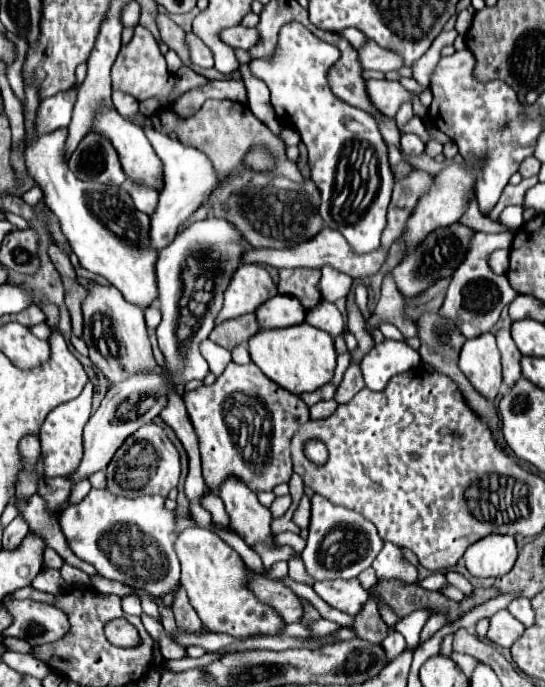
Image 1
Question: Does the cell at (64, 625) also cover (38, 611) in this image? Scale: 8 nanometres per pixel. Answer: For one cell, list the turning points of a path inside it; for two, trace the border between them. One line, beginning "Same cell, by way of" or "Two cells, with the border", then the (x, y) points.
Same cell, by way of (52, 618)

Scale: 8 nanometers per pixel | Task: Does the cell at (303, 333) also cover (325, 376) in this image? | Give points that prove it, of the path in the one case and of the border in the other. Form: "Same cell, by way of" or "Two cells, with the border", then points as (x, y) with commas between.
Same cell, by way of (318, 360)

